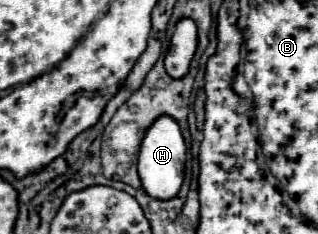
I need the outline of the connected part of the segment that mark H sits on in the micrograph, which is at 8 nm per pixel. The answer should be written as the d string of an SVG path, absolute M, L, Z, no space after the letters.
M158 117L158 121L154 121L154 125L150 125L150 129L146 131L138 157L138 175L142 179L144 191L160 201L176 197L182 185L184 161L186 161L186 145L178 123L172 117Z

